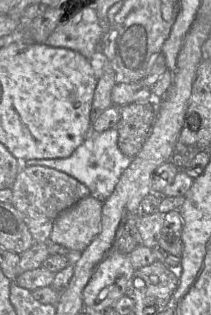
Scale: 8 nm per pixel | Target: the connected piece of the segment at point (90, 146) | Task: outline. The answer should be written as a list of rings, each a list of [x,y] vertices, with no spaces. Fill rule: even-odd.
[[[91,127],[90,135],[68,158],[30,159],[20,162],[23,164],[23,168],[45,166],[64,172],[87,186],[90,195],[104,202],[113,193],[120,176],[132,160],[132,158],[124,155],[118,147],[118,130],[116,127],[101,133],[92,133]]]

